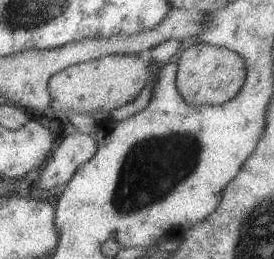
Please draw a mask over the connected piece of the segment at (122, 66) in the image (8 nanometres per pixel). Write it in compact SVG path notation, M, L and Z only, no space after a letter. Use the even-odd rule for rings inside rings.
M110 54L99 57L95 60L80 62L69 65L56 73L53 73L47 81L49 96L51 101L49 106L56 111L55 115L61 113L84 113L89 115L89 112L94 113L98 111L110 111L111 109L120 107L128 103L136 97L139 91L144 87L146 79L150 79L150 71L154 67L150 63L150 59L145 55L131 56L124 54Z

